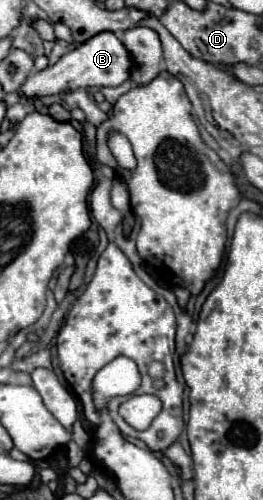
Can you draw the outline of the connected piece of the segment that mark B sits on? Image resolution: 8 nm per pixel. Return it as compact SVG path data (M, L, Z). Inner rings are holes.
M99 33L89 41L77 45L73 51L63 55L55 65L39 71L37 75L27 79L20 87L21 97L41 97L41 95L55 95L71 89L87 89L87 87L117 87L131 77L131 69L135 67L131 53L127 47L113 35L113 33Z

